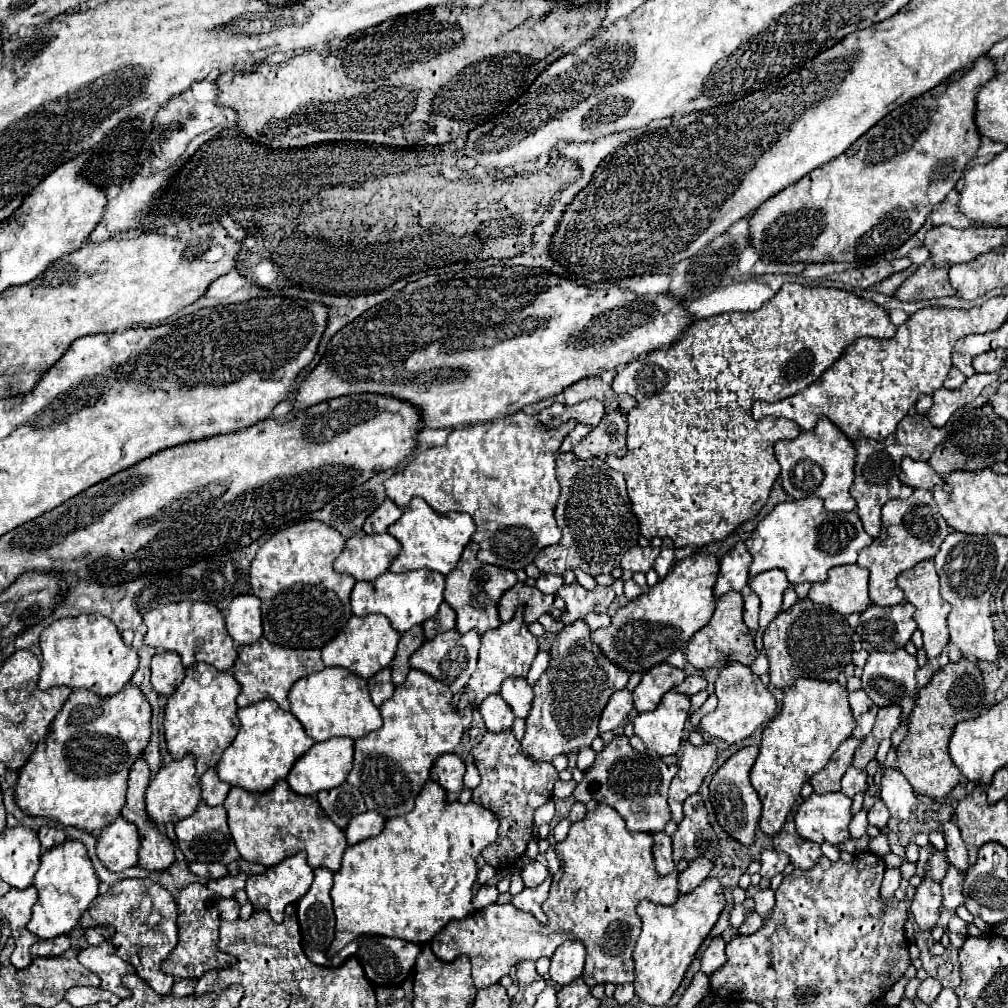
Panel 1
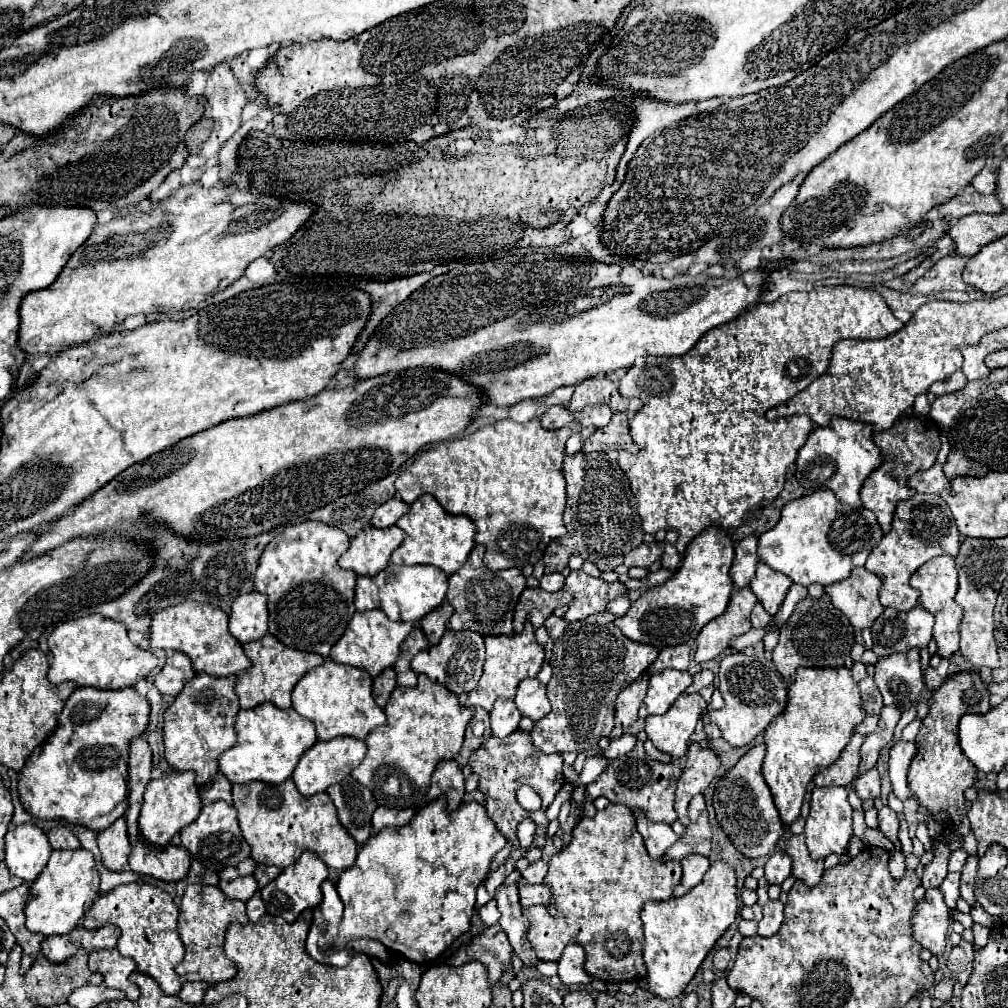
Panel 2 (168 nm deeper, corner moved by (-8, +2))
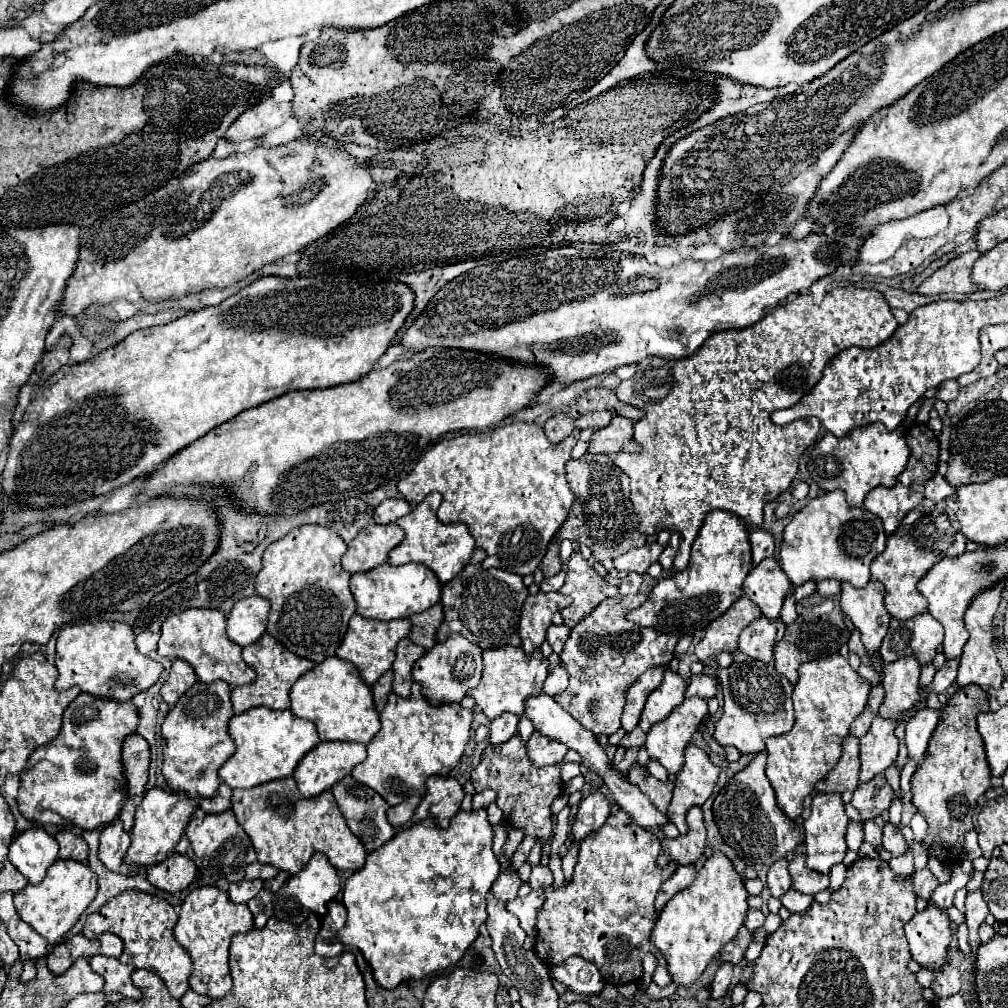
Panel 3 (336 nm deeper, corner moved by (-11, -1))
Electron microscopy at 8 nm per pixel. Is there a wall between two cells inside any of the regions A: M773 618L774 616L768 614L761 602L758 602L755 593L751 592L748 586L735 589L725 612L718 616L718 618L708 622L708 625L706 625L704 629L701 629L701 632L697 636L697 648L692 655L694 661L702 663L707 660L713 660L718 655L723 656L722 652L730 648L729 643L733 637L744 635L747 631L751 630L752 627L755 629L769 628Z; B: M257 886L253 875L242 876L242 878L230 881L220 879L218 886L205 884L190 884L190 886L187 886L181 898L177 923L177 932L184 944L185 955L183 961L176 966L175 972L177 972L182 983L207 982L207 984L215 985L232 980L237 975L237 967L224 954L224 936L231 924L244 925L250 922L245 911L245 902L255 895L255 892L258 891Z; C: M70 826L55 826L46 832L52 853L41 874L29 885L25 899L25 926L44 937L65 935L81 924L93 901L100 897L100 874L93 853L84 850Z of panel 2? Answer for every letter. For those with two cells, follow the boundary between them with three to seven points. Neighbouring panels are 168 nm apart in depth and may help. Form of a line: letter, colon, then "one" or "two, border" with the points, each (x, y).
A: two, border (757, 600), (750, 611), (749, 620), (752, 626)
B: two, border (218, 886), (230, 899), (239, 899), (244, 903)
C: two, border (80, 847), (66, 849), (52, 851)

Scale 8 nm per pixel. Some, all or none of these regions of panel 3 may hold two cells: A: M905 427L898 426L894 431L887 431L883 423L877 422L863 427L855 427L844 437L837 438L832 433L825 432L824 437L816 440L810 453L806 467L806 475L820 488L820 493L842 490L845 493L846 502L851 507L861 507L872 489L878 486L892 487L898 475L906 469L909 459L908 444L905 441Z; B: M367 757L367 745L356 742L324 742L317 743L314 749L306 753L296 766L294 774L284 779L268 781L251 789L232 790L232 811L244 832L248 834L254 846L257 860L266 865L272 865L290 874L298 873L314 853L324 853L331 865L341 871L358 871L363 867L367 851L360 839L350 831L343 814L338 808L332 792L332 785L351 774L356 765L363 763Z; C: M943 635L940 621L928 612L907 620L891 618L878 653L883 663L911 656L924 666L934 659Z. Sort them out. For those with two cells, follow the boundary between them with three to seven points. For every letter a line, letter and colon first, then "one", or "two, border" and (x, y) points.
A: one
B: two, border (293, 776), (295, 785), (306, 797), (315, 796), (324, 790), (328, 791)
C: one

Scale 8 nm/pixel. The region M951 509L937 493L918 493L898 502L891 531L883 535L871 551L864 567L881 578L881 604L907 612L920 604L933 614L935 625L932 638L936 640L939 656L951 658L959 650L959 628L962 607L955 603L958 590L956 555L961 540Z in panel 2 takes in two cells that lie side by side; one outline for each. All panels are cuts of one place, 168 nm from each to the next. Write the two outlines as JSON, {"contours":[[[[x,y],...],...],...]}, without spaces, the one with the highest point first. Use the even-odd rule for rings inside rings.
{"contours":[[[[918,493],[915,496],[898,502],[891,531],[883,535],[876,548],[871,551],[864,567],[881,578],[879,590],[881,604],[896,610],[907,612],[918,605],[919,591],[911,588],[911,575],[941,554],[956,557],[960,545],[960,533],[951,509],[937,493]]],[[[941,554],[927,563],[920,566],[918,570],[911,575],[910,586],[919,591],[920,598],[918,603],[931,612],[935,618],[935,625],[932,632],[932,638],[936,640],[939,656],[942,658],[951,658],[959,650],[959,628],[961,618],[963,618],[962,607],[955,603],[954,597],[958,590],[958,572],[956,568],[956,557],[950,554]]]]}

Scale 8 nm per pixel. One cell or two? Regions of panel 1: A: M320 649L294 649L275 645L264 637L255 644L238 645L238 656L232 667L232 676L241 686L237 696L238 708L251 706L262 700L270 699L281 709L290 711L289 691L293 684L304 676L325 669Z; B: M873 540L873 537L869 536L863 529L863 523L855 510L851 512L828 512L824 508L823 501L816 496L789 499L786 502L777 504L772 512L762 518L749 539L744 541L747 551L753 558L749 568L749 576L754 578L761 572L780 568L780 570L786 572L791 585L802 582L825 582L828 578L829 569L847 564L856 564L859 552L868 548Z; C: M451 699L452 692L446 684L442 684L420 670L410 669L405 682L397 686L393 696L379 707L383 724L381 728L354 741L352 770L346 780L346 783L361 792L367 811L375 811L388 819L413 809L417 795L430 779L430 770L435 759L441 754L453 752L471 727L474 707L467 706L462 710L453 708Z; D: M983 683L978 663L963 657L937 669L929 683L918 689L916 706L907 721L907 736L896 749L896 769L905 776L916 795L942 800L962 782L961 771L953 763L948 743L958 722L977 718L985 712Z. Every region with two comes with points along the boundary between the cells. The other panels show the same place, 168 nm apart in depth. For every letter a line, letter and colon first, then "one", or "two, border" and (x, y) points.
A: one
B: one
C: one
D: one

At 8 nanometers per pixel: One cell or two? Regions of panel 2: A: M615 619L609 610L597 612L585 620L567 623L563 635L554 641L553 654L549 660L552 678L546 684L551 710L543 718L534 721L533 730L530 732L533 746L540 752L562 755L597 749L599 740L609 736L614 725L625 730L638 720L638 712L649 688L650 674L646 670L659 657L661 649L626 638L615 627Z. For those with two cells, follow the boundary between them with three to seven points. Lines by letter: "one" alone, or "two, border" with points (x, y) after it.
A: two, border (645, 670), (616, 696), (613, 711), (614, 724)

